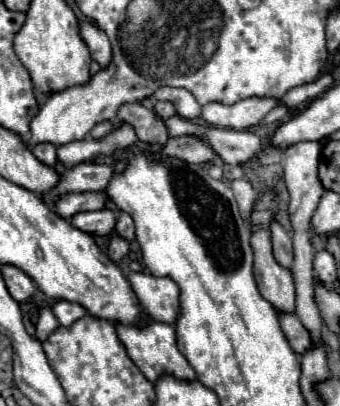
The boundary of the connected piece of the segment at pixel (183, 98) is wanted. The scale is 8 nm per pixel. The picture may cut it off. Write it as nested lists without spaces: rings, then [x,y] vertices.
[[[161,87],[153,93],[157,101],[171,101],[177,109],[177,115],[183,119],[199,119],[201,117],[201,105],[195,101],[193,93],[187,89],[175,89],[175,87]]]

